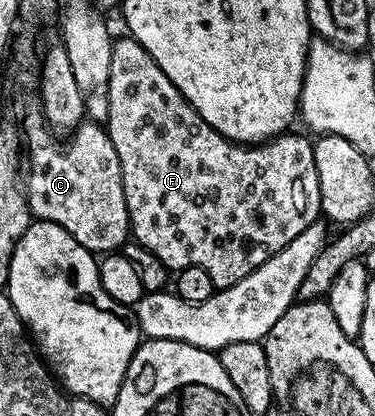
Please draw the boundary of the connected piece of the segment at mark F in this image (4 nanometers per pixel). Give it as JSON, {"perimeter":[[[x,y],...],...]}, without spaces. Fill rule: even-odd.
{"perimeter":[[[125,34],[123,38],[114,39],[113,53],[111,54],[111,78],[107,86],[107,106],[109,107],[109,119],[107,121],[107,131],[111,142],[115,146],[115,154],[119,154],[119,166],[123,174],[123,194],[127,198],[127,214],[129,215],[129,231],[132,239],[138,244],[142,244],[163,266],[170,270],[180,270],[199,266],[211,274],[211,282],[214,289],[229,288],[249,274],[257,267],[263,266],[269,258],[277,251],[283,250],[291,238],[299,238],[307,226],[318,223],[322,215],[320,204],[319,174],[316,173],[315,154],[313,153],[314,141],[308,135],[289,136],[282,134],[272,140],[265,141],[264,144],[246,146],[235,144],[223,134],[219,134],[199,115],[194,108],[183,98],[183,94],[159,70],[159,66],[143,50],[143,46],[132,36]]]}

